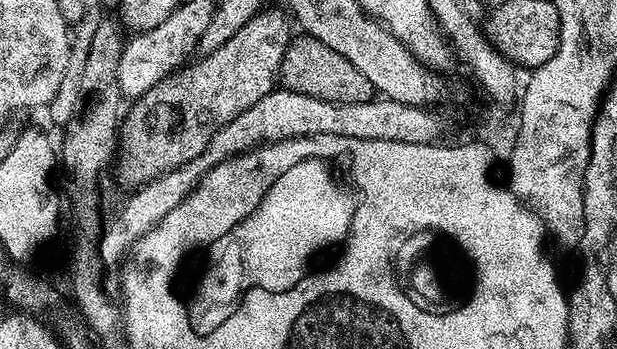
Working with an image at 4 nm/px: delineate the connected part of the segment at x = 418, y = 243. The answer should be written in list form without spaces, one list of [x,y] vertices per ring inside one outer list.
[[[433,229],[396,241],[391,259],[392,270],[402,277],[407,291],[418,297],[422,314],[427,314],[429,318],[454,317],[463,311],[468,303],[471,303],[471,295],[474,294],[475,283],[478,279],[477,268],[468,270],[462,266],[468,262],[468,254],[456,256],[458,246],[465,246],[465,243],[450,234],[438,236]]]

